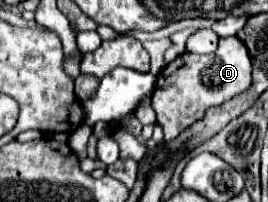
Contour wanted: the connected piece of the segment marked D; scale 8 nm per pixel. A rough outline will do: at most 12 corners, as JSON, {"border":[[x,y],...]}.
{"border":[[238,36],[184,52],[152,94],[166,142],[252,84]]}

